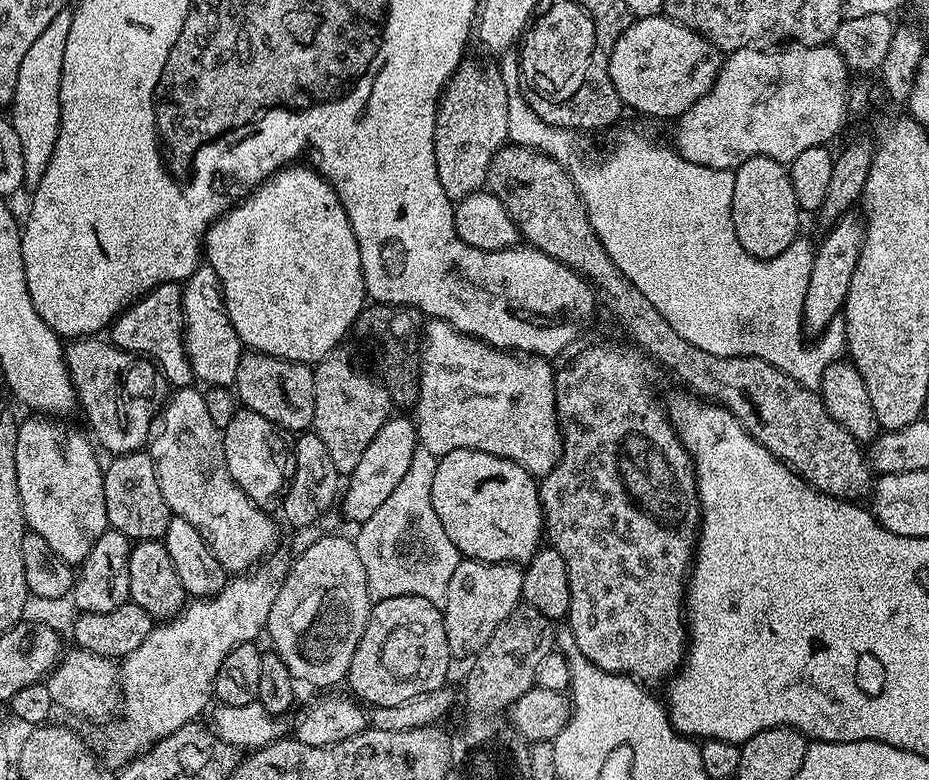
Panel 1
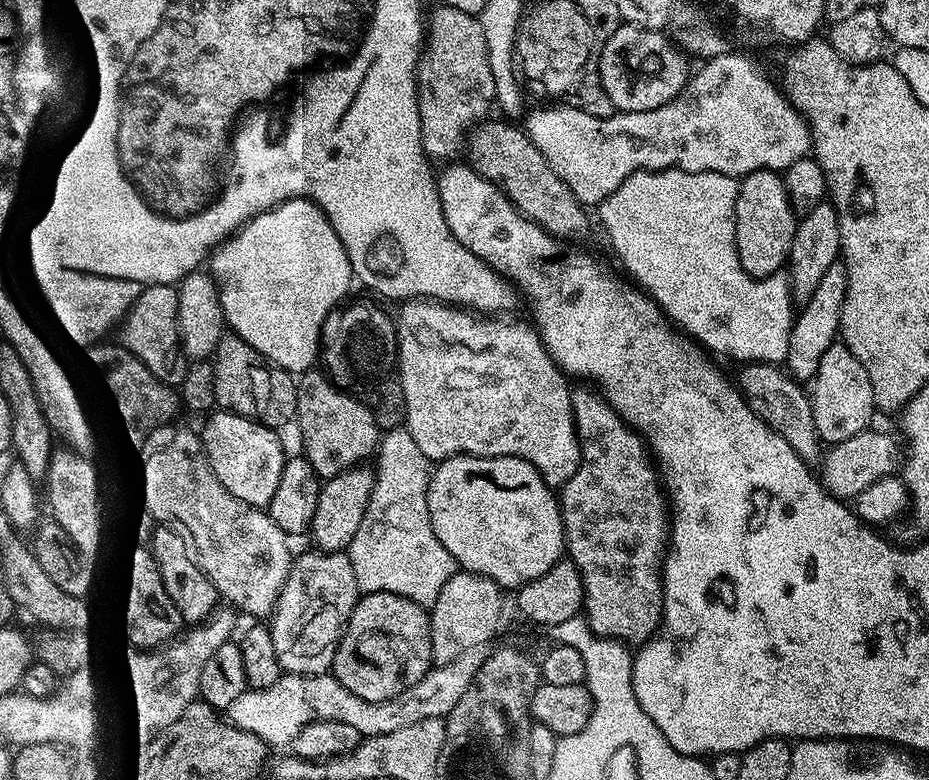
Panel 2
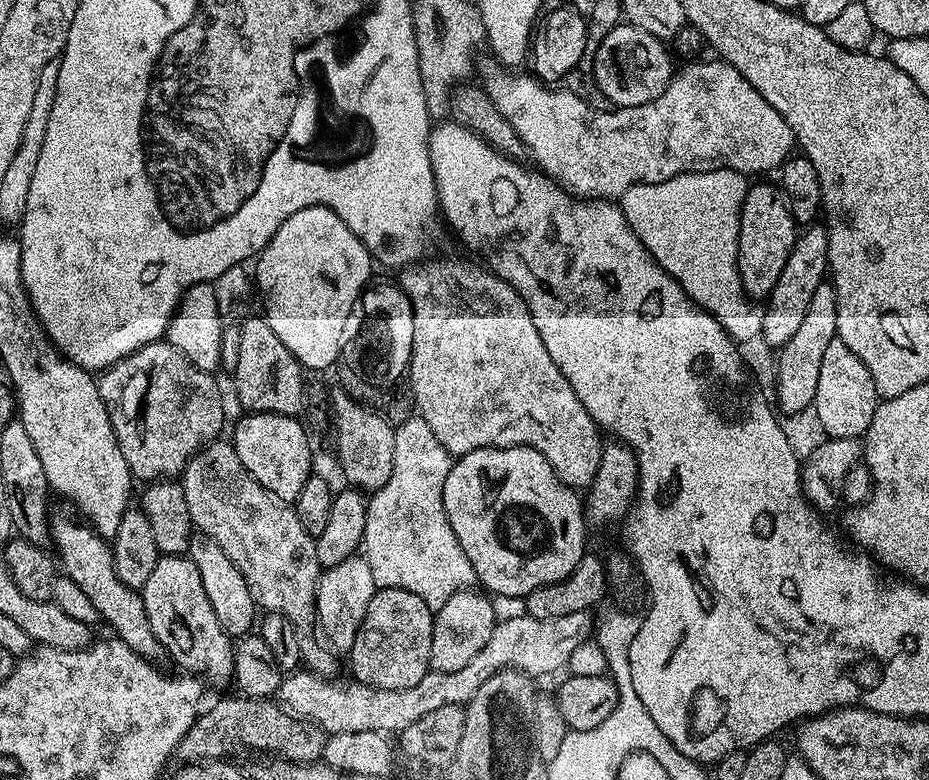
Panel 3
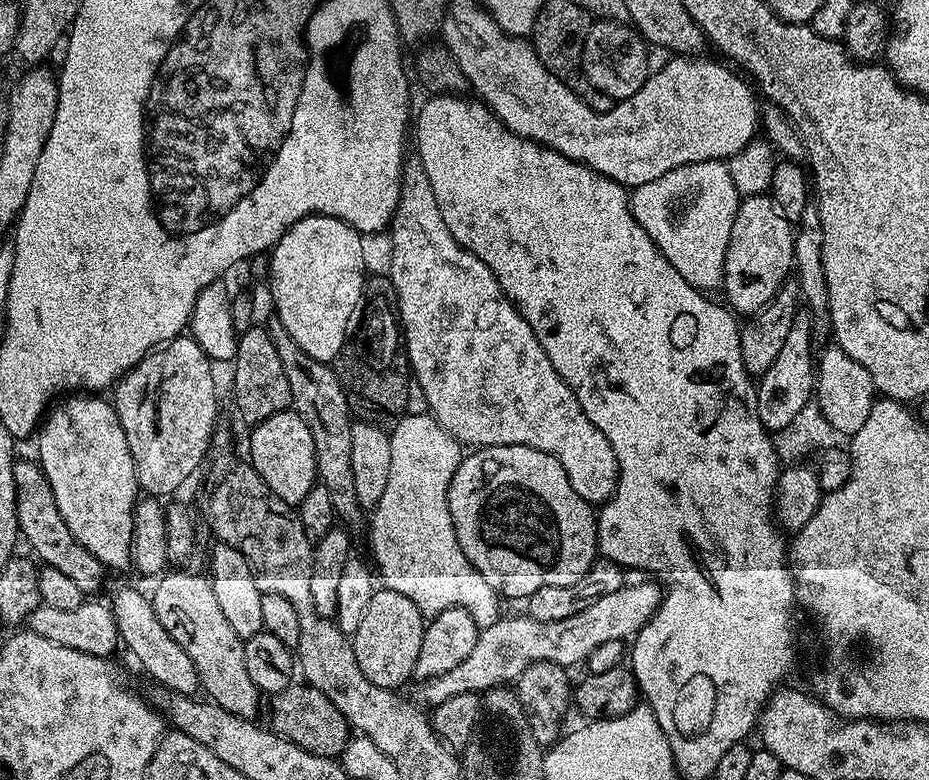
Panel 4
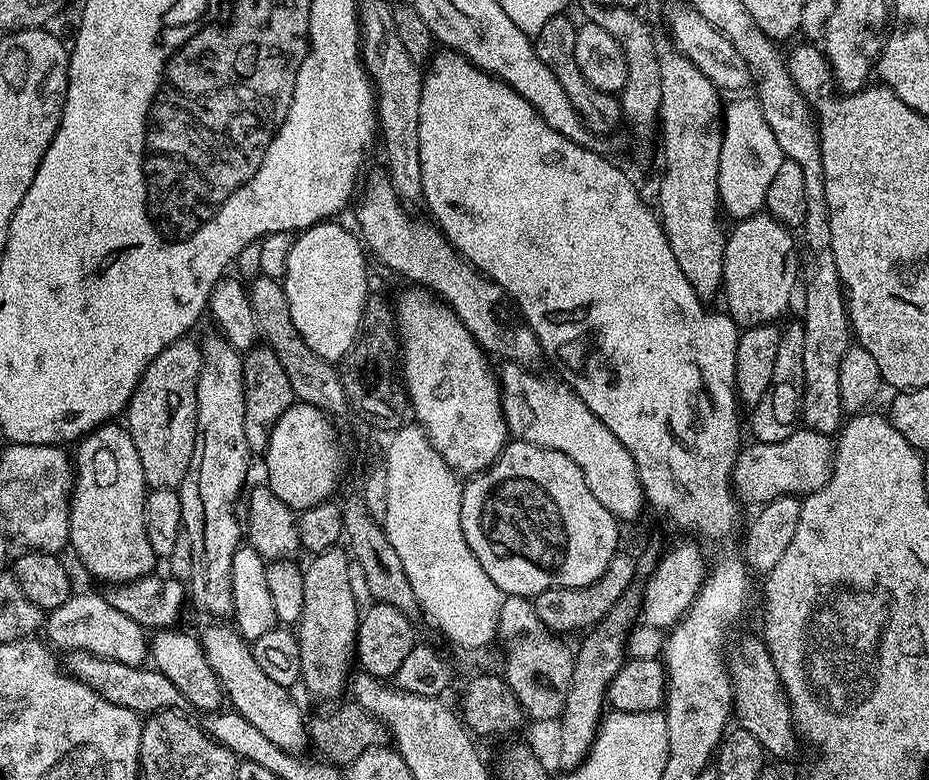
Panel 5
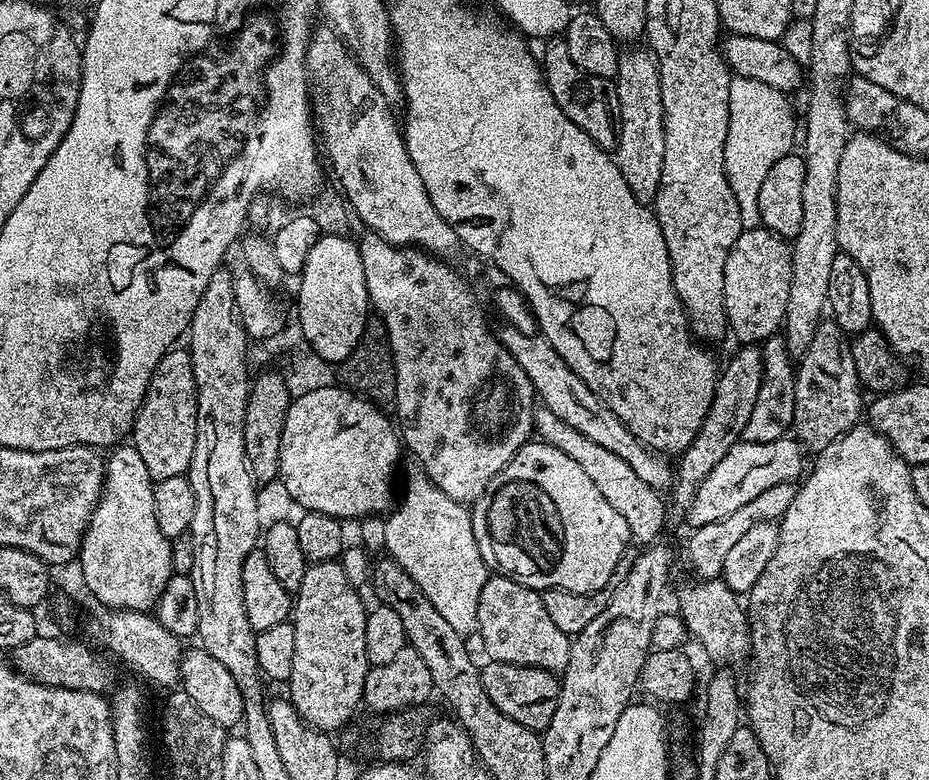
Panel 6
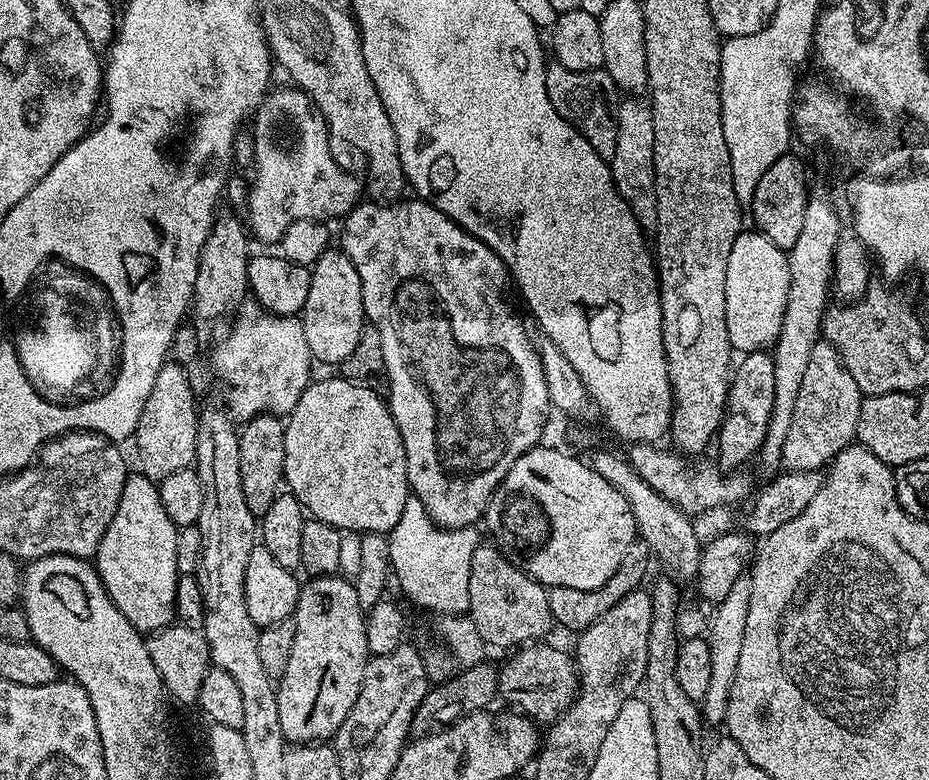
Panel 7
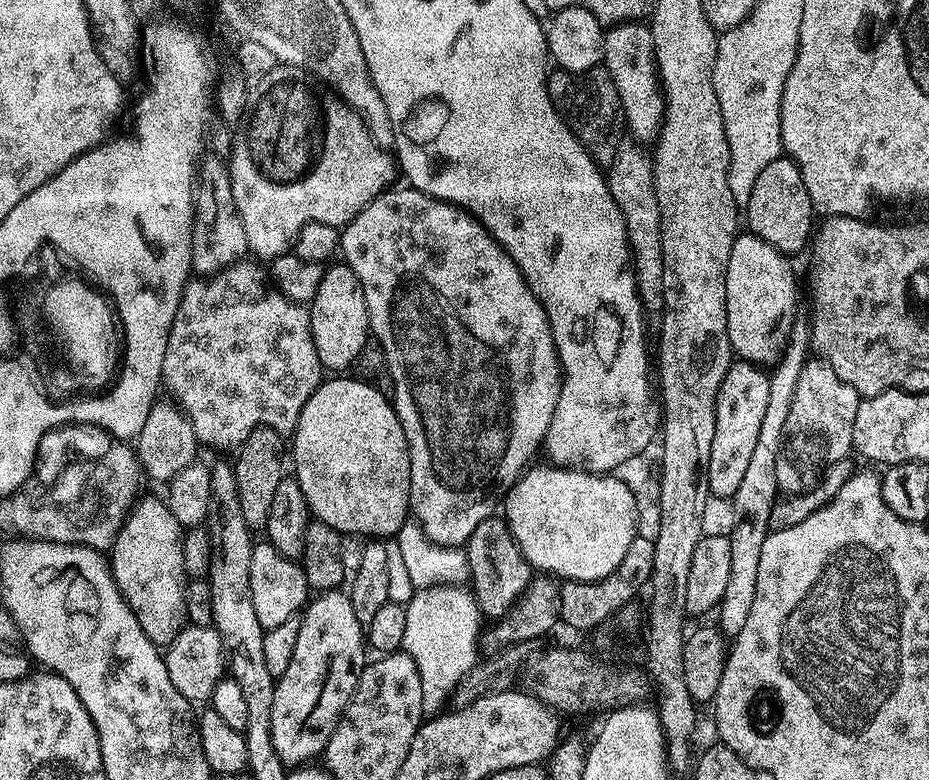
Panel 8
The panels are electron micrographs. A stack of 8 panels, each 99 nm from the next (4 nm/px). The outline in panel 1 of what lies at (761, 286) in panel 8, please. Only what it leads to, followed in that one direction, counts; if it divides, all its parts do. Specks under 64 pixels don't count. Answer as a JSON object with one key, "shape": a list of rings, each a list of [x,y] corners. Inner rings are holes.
{"shape":[[[755,156],[742,162],[735,169],[732,221],[742,242],[742,250],[762,262],[771,262],[775,256],[789,251],[796,240],[796,231],[802,219],[794,198],[794,186],[788,177],[788,169],[774,158]]]}

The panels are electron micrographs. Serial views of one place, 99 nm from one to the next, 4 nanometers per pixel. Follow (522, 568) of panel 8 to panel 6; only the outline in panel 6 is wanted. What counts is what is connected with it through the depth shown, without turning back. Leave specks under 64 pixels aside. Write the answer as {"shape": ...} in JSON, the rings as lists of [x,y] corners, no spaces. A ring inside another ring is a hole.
{"shape":[[[507,574],[489,575],[488,581],[482,586],[482,594],[478,594],[478,618],[476,619],[478,637],[484,643],[488,660],[498,662],[510,662],[527,668],[545,668],[553,674],[563,674],[566,670],[566,662],[570,662],[571,639],[558,626],[550,614],[546,614],[546,606],[542,606],[542,595],[537,589],[527,588]]]}

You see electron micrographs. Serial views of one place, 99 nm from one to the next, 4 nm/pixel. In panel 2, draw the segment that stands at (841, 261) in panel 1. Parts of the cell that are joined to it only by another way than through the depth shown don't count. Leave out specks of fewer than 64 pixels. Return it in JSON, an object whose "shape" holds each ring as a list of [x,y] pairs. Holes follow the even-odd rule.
{"shape":[[[837,262],[826,270],[822,280],[818,282],[810,298],[795,313],[792,329],[788,335],[788,359],[786,371],[797,382],[811,381],[819,370],[819,363],[826,350],[837,343],[842,318],[844,295],[848,285],[848,272],[843,263]]]}

